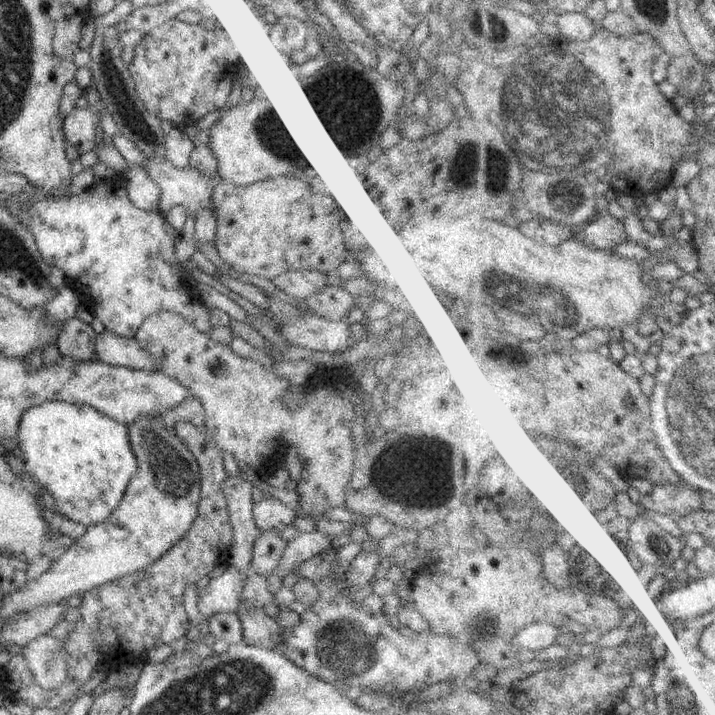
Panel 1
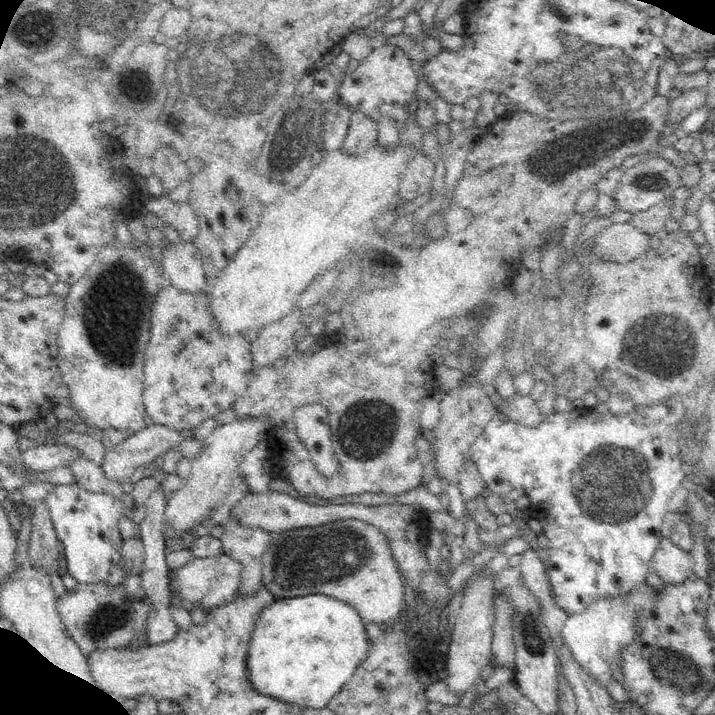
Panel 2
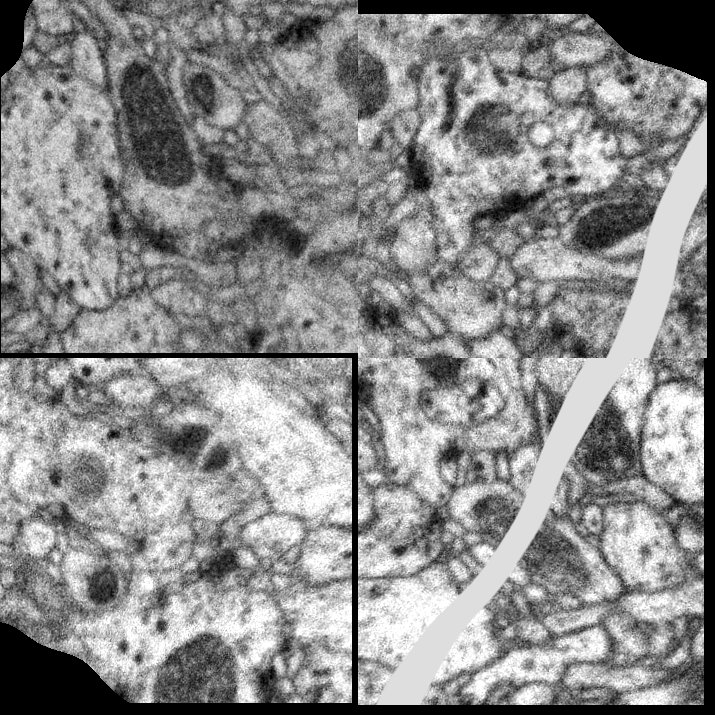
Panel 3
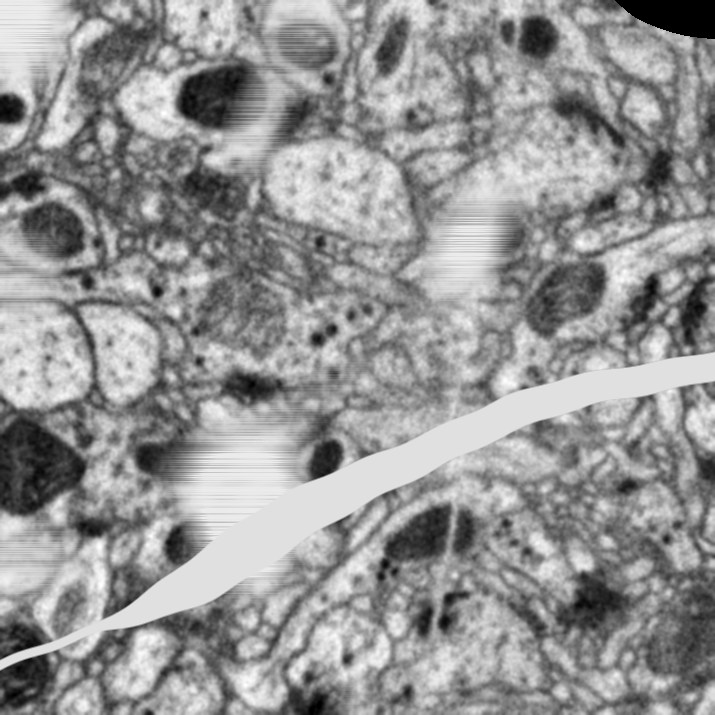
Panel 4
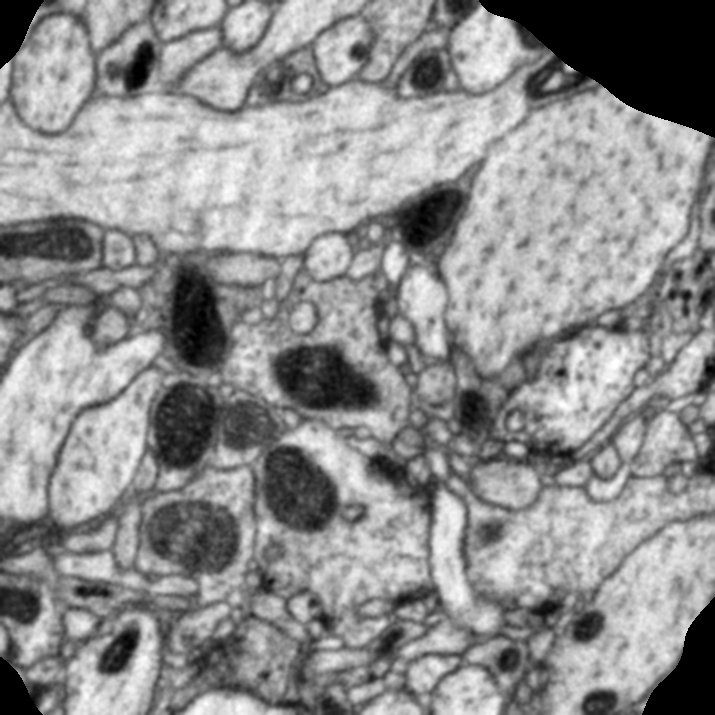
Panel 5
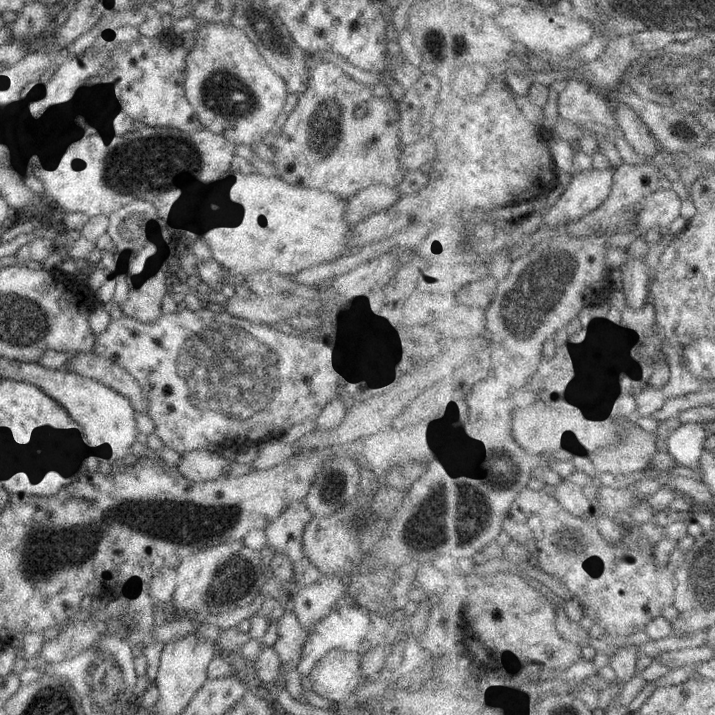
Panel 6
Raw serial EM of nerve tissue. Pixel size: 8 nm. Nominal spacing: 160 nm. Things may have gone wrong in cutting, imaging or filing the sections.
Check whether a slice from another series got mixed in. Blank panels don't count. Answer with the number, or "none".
5

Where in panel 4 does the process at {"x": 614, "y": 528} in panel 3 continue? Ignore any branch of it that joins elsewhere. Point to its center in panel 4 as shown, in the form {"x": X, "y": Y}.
{"x": 44, "y": 225}

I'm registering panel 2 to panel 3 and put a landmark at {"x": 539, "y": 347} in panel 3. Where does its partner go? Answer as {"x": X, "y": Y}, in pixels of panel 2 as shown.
{"x": 397, "y": 526}

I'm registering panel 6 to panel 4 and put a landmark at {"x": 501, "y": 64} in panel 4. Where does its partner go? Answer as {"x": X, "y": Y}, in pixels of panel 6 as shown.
{"x": 439, "y": 81}

